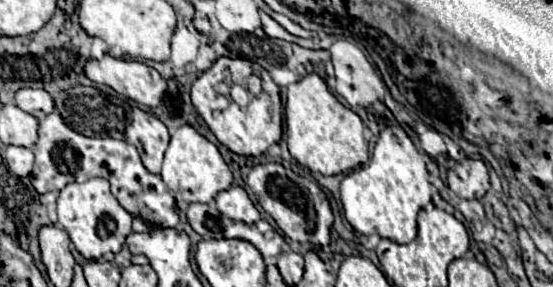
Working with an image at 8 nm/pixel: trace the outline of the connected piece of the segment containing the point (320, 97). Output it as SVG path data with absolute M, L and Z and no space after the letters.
M310 73L298 83L288 85L286 129L290 155L310 171L338 175L368 161L368 141L364 139L362 119L330 93L320 75Z

